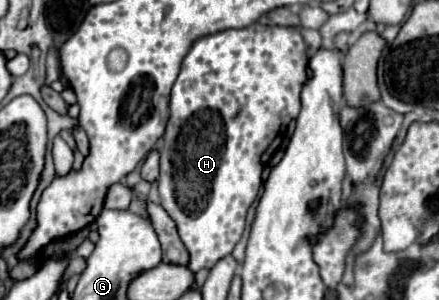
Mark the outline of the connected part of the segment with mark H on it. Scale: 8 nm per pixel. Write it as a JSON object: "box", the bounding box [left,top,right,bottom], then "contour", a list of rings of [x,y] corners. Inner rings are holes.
{"box":[159,23,307,269],"contour":[[[253,23],[243,29],[225,29],[197,39],[181,61],[181,71],[169,95],[169,123],[161,151],[159,197],[161,207],[177,223],[191,261],[189,269],[211,269],[219,259],[231,255],[243,235],[247,209],[257,199],[261,173],[281,147],[291,119],[301,109],[301,87],[307,79],[307,47],[295,27],[269,27]]]}

